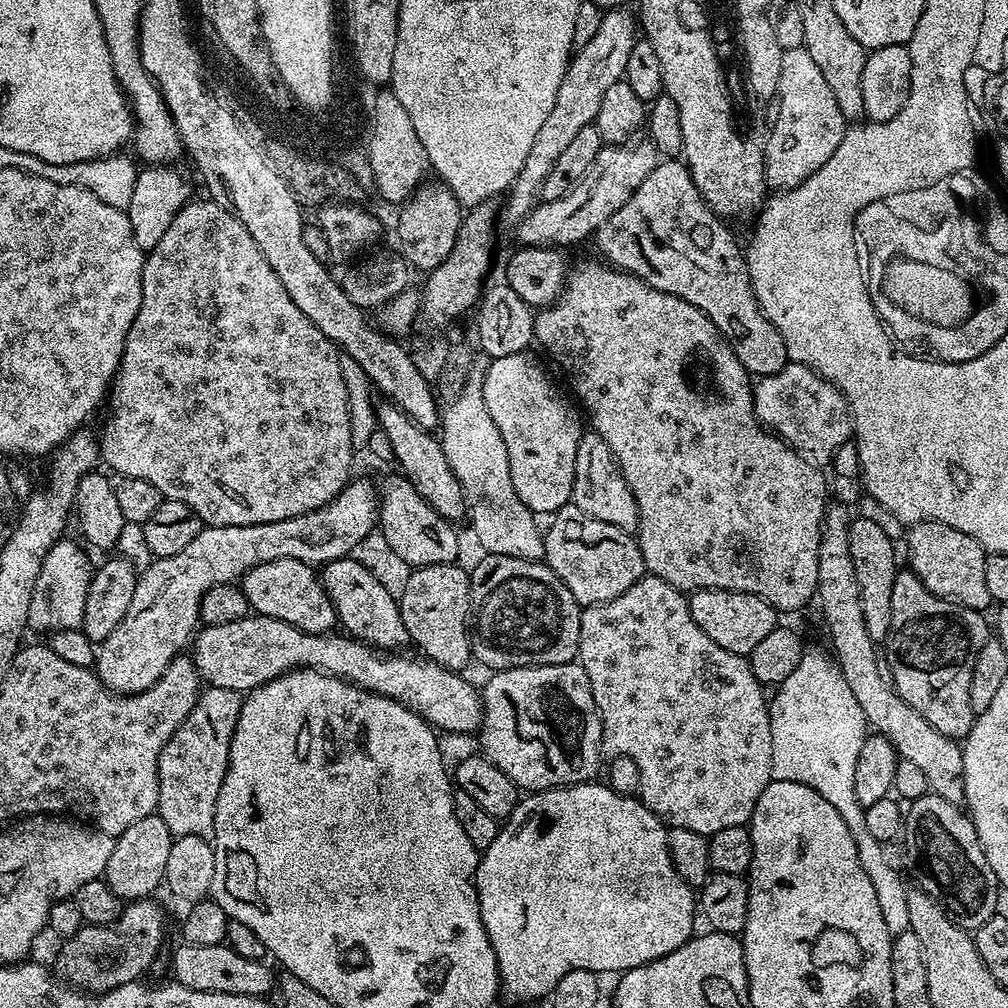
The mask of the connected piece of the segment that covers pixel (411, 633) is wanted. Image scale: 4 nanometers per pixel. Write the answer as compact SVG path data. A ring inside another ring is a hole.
M459 563L431 564L409 571L404 589L398 592L398 603L402 614L402 626L406 626L409 641L413 645L417 644L424 651L421 653L438 666L449 668L451 672L463 673L464 667L474 660L474 640L470 635L470 613L473 611L474 601L469 573L465 569L463 572L460 567Z

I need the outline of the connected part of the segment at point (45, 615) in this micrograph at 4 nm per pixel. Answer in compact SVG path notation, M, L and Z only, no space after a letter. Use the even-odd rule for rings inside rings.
M69 538L57 540L44 559L44 568L34 582L34 594L30 598L28 623L40 632L51 634L65 628L80 628L84 623L86 594L92 581L93 565L88 565L88 556Z

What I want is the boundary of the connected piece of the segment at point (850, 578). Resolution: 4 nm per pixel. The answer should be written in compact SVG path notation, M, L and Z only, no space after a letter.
M829 503L824 513L824 525L820 531L818 546L818 586L815 599L820 600L820 612L828 627L828 640L832 643L831 655L840 667L850 694L862 706L862 714L868 720L873 733L885 736L894 746L897 757L922 769L922 775L931 795L946 798L951 804L964 804L964 749L946 734L938 734L926 718L918 714L896 693L892 685L882 682L878 671L878 644L866 631L862 618L862 598L858 586L858 574L854 574L854 558L850 558L850 515L842 505Z

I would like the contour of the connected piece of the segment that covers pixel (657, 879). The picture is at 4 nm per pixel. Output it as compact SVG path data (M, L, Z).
M604 782L571 784L568 788L547 788L544 792L525 795L507 820L503 821L494 842L490 842L490 846L483 849L480 864L476 868L476 893L480 896L484 929L490 942L494 944L503 995L508 995L512 1000L535 1002L551 997L558 982L562 982L562 978L570 974L570 970L591 968L600 974L623 974L632 968L654 962L678 950L687 940L692 939L692 927L696 920L698 924L698 900L693 888L681 878L678 870L674 870L674 862L668 849L668 828L635 795L623 796Z

